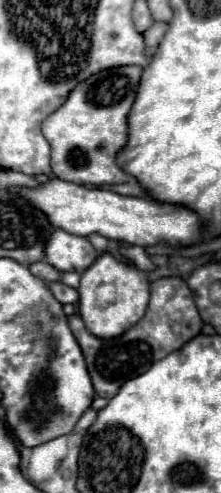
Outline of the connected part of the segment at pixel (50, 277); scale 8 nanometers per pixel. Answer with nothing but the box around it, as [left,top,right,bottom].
[28,261,60,283]

